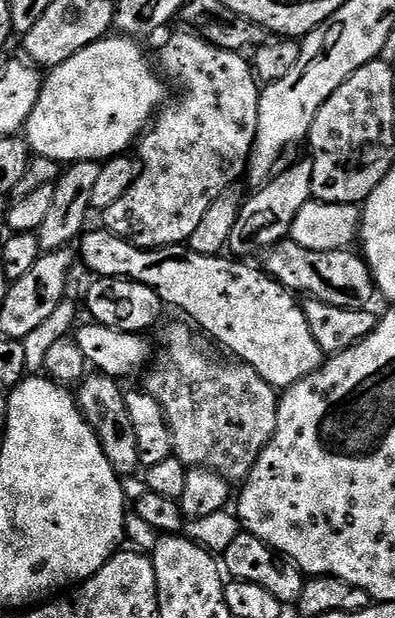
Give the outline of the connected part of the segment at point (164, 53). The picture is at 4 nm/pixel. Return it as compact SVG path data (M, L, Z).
M181 30L176 32L164 45L160 48L160 64L158 60L158 68L161 73L169 81L176 80L176 84L180 87L180 97L177 98L176 104L169 103L155 117L154 123L141 135L138 141L138 159L140 161L140 176L134 182L134 186L130 186L128 190L118 198L118 202L114 202L112 206L102 212L104 218L103 227L114 235L122 237L126 242L130 242L139 248L171 248L173 246L183 245L189 238L190 234L194 234L194 230L198 227L198 222L202 222L202 218L206 214L206 210L210 210L214 198L218 198L224 192L229 191L233 187L232 184L236 179L245 175L248 166L248 157L252 154L252 144L256 140L256 131L258 130L258 102L260 101L261 85L258 83L254 69L247 55L239 52L232 52L230 49L219 49L218 46L212 45L203 37L191 30Z

